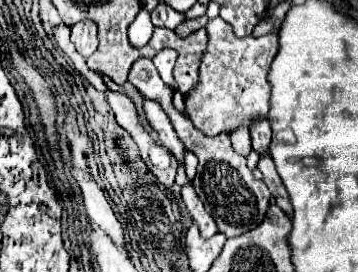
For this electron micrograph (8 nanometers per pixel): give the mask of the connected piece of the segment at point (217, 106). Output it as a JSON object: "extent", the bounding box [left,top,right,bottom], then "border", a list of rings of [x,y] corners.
{"extent":[185,19,279,135],"border":[[[209,19],[205,25],[209,33],[207,49],[199,63],[199,85],[185,95],[185,115],[205,135],[231,133],[239,127],[249,127],[269,113],[269,83],[267,71],[277,55],[279,37],[275,33],[263,37],[235,37],[233,29],[221,19]]]}

